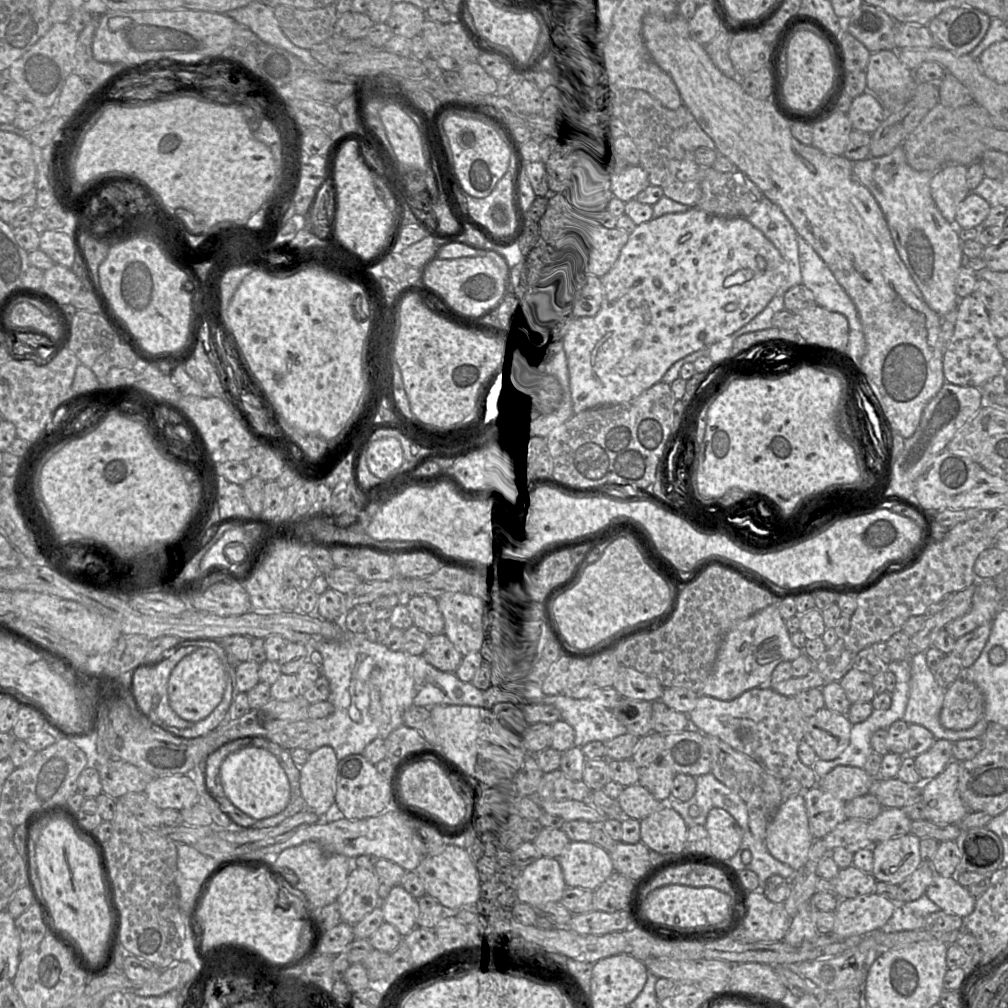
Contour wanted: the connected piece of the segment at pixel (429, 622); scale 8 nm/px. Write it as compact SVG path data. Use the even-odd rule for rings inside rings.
M411 596L404 600L413 620L413 625L427 633L430 637L442 634L444 618L437 599L428 596Z

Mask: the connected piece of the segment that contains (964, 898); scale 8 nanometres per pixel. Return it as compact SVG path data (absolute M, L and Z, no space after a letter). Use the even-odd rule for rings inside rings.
M935 872L925 895L939 906L940 910L962 918L972 913L976 900L954 877L944 877Z

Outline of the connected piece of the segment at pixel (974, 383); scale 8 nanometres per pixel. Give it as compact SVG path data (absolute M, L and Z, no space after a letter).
M973 295L959 300L954 332L943 355L943 374L946 383L982 388L988 381L1003 373L1005 359L998 349L998 339L992 332L989 312Z

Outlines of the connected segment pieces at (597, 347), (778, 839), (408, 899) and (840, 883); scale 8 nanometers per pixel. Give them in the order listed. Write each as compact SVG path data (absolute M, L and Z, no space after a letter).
M690 207L689 210L685 212L664 214L658 218L652 218L649 221L636 225L635 229L629 234L628 240L626 244L623 246L623 248L621 249L616 261L602 275L602 303L601 303L601 306L598 312L593 316L583 316L583 315L578 315L576 311L575 318L570 322L567 329L563 333L563 340L564 340L564 345L565 345L565 356L567 359L569 384L570 384L570 391L571 391L571 398L572 398L573 414L577 414L589 408L629 401L632 398L641 394L644 390L662 381L662 377L665 374L665 372L676 361L702 348L709 348L709 346L733 334L735 331L739 330L749 321L751 321L755 316L757 316L767 306L767 304L771 301L771 299L776 295L777 291L779 290L784 280L786 279L787 274L788 274L787 263L781 256L778 249L773 245L773 243L771 243L771 241L769 241L765 237L765 235L759 229L754 227L747 220L747 218L744 218L744 217L720 217L717 215L708 214L697 207Z
M802 794L783 801L766 830L765 843L769 853L798 871L807 861L813 841Z
M398 884L381 904L384 921L396 927L402 936L417 926L418 902L406 889Z
M853 865L840 869L832 881L840 899L874 893L877 882L871 873L866 873Z

